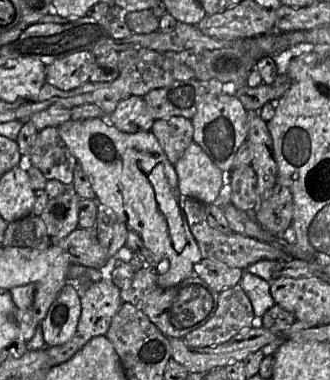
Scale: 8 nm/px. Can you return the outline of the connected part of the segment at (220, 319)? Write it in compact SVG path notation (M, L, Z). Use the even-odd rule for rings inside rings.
M237 284L219 292L213 316L183 339L192 347L209 347L225 343L253 326L255 313L249 297Z

